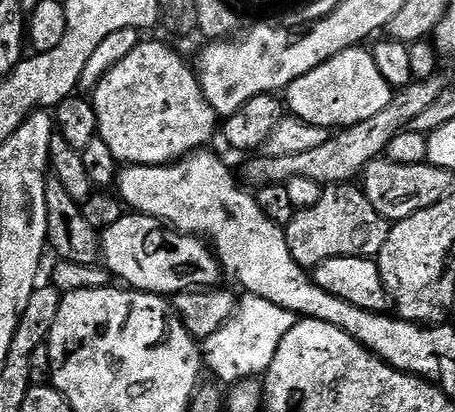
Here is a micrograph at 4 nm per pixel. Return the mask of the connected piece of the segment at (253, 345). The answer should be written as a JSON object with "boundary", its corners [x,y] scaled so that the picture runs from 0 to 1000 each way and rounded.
{"boundary":[[[538,711],[534,721],[521,731],[510,772],[444,830],[446,886],[484,932],[516,932],[543,917],[569,920],[593,893],[602,854],[611,854],[611,835],[620,835],[620,816],[629,816],[655,779],[646,757],[611,748],[611,738],[576,728],[576,718]]]}

